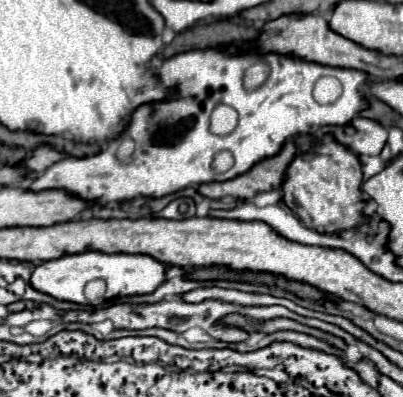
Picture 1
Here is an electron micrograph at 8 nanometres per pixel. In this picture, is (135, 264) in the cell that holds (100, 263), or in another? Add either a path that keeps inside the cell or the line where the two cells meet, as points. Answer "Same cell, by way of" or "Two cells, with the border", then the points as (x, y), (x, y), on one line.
Same cell, by way of (117, 264)

